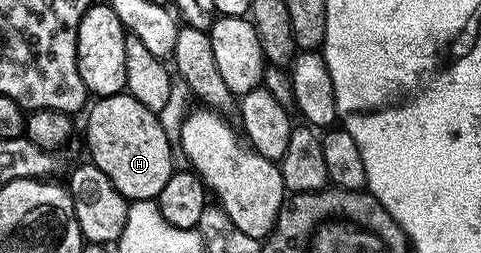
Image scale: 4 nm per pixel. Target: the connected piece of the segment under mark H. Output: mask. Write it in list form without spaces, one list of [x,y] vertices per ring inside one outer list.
[[[120,91],[115,96],[95,99],[85,116],[89,163],[104,170],[108,182],[120,190],[127,202],[157,200],[160,190],[164,190],[164,182],[176,171],[170,150],[172,143],[161,126],[159,113],[148,110],[144,102],[136,102],[136,98]]]

